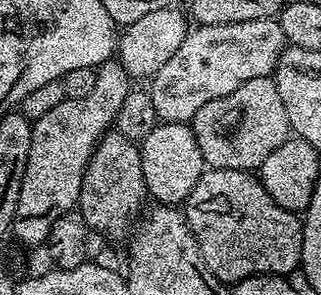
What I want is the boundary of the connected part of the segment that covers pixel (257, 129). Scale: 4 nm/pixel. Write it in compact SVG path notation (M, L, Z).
M272 77L250 79L242 83L238 91L230 91L230 95L222 95L222 99L206 103L206 107L192 116L190 124L205 166L214 169L259 170L267 157L278 151L290 136L286 107Z

